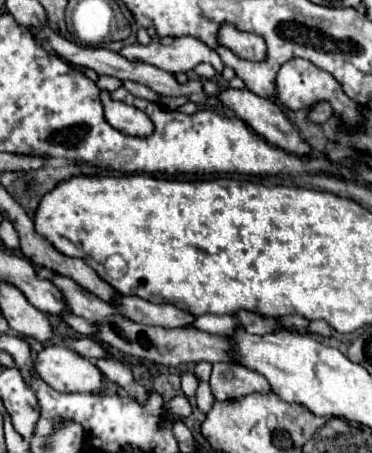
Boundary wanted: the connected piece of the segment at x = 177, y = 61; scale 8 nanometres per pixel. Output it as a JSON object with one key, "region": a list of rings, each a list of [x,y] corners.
{"region":[[[191,35],[177,37],[171,45],[161,45],[159,37],[153,37],[151,45],[127,45],[121,49],[121,55],[131,61],[141,61],[141,63],[151,63],[159,69],[165,69],[169,73],[187,73],[195,65],[207,61],[215,67],[217,73],[223,71],[223,61],[219,53],[211,47],[207,47],[201,39],[195,39]]]}

